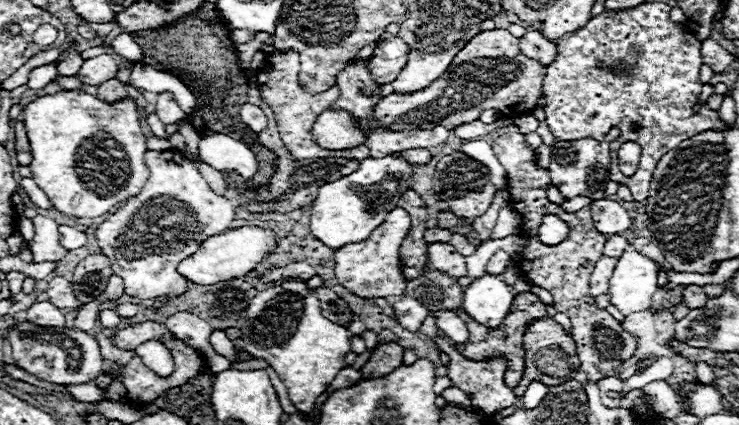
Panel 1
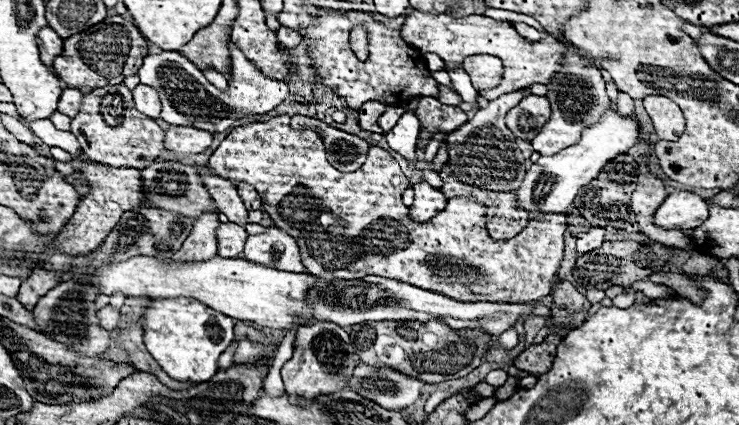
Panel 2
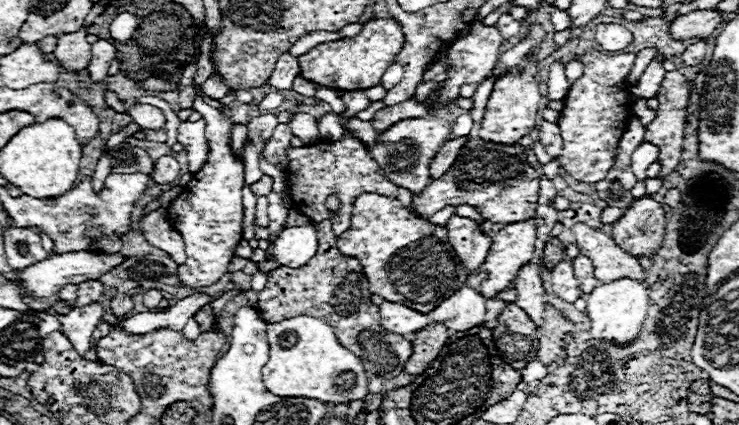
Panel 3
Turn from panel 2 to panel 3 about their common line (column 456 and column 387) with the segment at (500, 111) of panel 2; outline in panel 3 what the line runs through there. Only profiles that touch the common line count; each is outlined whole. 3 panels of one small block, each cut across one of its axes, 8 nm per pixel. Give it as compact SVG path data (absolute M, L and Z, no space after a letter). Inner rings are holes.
M430 114L428 118L412 118L412 120L396 122L394 126L378 134L374 146L366 144L366 150L378 162L380 170L384 170L390 182L410 190L412 194L418 194L426 190L426 186L430 184L428 164L436 156L440 146L444 146L448 136L450 136L450 124L444 118Z

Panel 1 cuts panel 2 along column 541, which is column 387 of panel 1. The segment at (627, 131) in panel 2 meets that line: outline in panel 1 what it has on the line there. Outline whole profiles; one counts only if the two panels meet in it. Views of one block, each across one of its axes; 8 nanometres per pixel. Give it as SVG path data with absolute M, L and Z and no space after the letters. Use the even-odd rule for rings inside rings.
M366 158L360 162L356 172L320 186L308 212L308 216L314 214L314 238L332 250L352 242L362 242L376 226L384 222L386 214L398 206L396 202L400 194L410 188L410 174L412 168L402 158Z

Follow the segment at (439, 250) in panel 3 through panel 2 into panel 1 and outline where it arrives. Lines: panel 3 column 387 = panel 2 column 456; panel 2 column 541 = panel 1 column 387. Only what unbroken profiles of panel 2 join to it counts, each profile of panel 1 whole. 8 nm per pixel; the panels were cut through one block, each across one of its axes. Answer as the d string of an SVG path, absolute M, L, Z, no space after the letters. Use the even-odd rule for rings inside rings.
M396 208L388 218L370 234L368 240L358 244L348 244L336 250L334 254L334 272L336 280L348 288L356 296L364 298L390 298L390 296L404 296L408 290L408 280L402 272L400 260L400 246L406 238L410 228L410 216L406 210Z

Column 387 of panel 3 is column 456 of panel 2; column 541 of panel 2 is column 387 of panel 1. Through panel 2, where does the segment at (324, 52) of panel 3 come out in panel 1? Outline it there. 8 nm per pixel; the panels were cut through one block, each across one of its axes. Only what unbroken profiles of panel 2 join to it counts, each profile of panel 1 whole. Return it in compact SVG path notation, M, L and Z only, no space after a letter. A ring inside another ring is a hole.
M394 36L384 40L370 60L370 74L380 84L390 84L398 72L406 66L408 60L408 44Z

